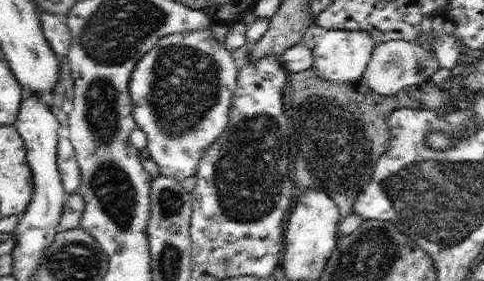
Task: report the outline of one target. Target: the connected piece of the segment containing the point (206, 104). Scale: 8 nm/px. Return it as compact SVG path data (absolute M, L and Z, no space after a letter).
M210 28L164 36L135 65L128 84L133 116L137 128L147 135L146 149L158 164L161 175L176 181L195 176L198 162L228 125L239 71L231 53L214 37Z

